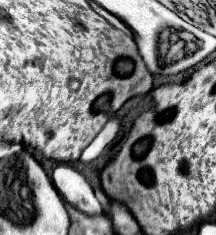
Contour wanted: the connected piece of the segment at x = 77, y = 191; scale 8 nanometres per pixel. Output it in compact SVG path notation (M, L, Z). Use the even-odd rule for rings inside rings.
M58 164L52 172L52 182L62 198L70 206L76 206L76 210L84 210L84 214L102 214L102 206L96 200L91 184L72 165Z

